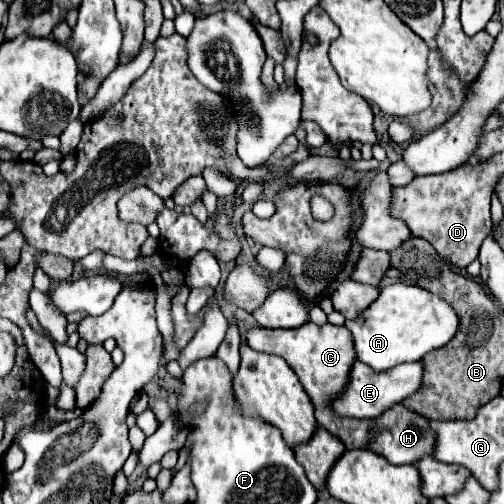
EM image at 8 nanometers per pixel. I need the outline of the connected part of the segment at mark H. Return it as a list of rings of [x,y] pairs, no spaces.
[[[403,404],[393,406],[389,412],[383,412],[377,418],[377,426],[381,428],[377,440],[373,440],[373,444],[369,444],[369,450],[385,456],[391,464],[413,464],[425,456],[433,456],[435,450],[435,434],[431,434],[429,428],[429,418],[409,410]]]

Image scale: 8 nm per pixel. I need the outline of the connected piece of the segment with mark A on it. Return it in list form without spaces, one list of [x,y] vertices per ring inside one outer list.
[[[395,282],[391,286],[383,286],[379,298],[353,322],[345,322],[345,326],[351,330],[353,340],[355,340],[355,352],[357,352],[357,360],[369,364],[373,370],[381,372],[381,370],[389,370],[397,364],[403,362],[415,362],[421,360],[425,354],[429,354],[431,350],[437,350],[441,346],[445,346],[455,332],[459,330],[459,316],[453,310],[453,306],[449,302],[445,302],[443,298],[419,288],[419,286],[409,286],[403,282]]]

